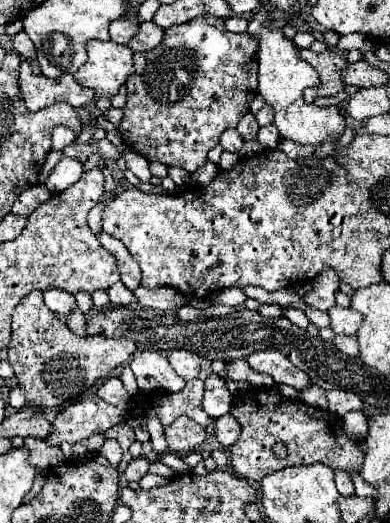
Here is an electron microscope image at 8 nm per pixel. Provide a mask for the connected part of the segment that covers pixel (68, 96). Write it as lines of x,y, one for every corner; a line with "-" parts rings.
21,60
19,90
21,90
21,98
27,110
31,112
47,108
55,102
67,102
73,108
77,108
95,98
95,92
77,84
71,74
63,74
55,80
49,80
45,76
33,76
31,62
27,60

